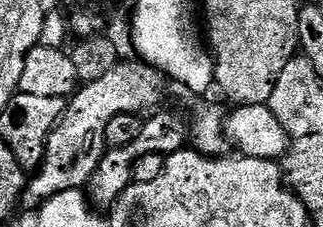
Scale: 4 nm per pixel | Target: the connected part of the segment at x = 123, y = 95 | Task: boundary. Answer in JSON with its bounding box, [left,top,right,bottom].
[21,61,165,209]

